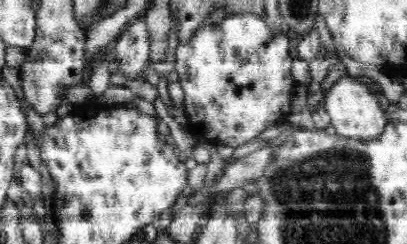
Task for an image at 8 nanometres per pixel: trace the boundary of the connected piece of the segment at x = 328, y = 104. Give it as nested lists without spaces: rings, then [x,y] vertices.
[[[347,75],[334,82],[326,91],[324,104],[331,119],[330,130],[342,137],[360,139],[360,141],[377,139],[388,125],[386,112],[380,106],[376,95],[370,91],[368,86]]]

